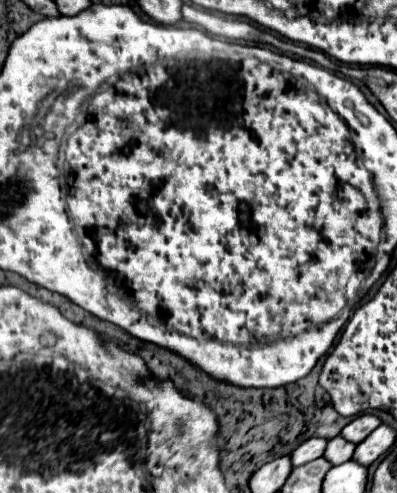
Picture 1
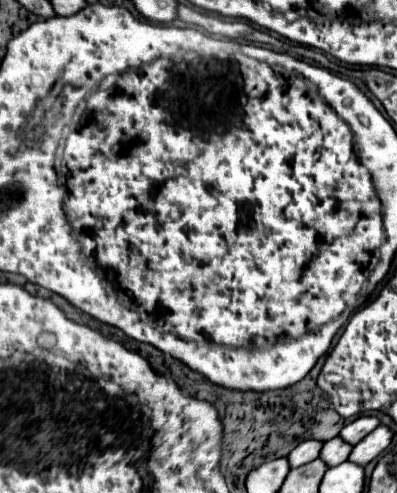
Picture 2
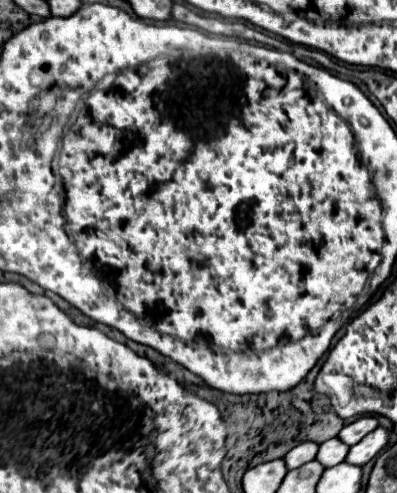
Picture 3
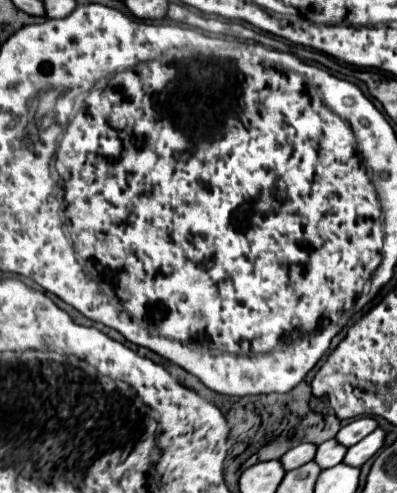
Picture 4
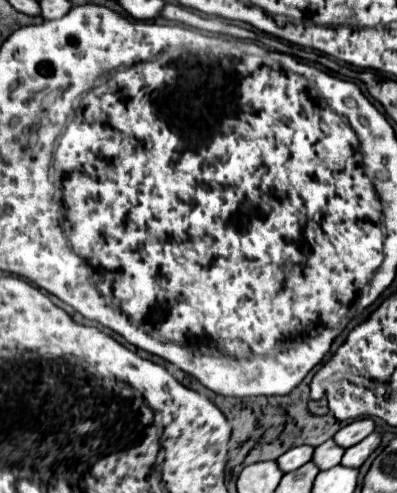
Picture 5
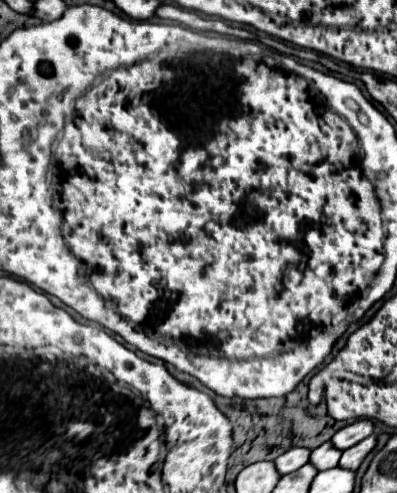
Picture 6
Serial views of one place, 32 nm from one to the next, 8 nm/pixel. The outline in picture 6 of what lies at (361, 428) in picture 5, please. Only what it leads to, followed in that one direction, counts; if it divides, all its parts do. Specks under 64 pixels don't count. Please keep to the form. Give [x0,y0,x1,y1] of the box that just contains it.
[332,420,374,450]

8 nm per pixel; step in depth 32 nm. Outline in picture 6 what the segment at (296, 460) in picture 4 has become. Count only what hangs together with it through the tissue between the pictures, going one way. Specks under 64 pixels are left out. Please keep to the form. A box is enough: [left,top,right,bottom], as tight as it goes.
[274,448,310,476]

